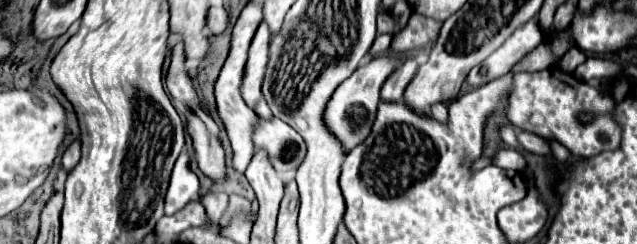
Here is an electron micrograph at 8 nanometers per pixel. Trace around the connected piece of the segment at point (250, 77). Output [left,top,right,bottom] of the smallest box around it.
[240,22,270,110]

